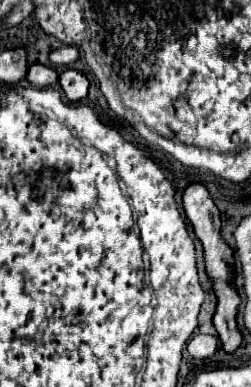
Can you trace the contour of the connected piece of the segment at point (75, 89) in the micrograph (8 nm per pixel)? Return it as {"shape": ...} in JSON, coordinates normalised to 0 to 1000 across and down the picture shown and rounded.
{"shape":[[[267,178],[235,194],[235,220],[259,235],[275,261],[315,261],[331,251],[347,251],[347,230],[355,230],[355,209],[323,183],[299,178]]]}

